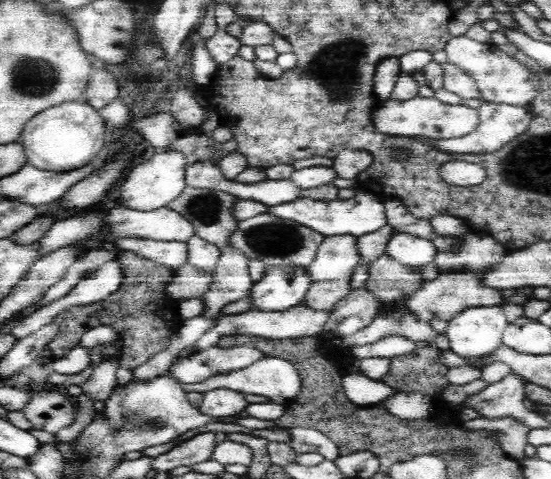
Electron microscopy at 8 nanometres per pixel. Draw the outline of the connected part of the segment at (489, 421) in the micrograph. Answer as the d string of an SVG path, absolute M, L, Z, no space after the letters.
M479 416L475 419L465 421L463 427L467 430L489 430L496 428L500 430L500 444L508 456L517 462L525 458L525 445L528 443L528 434L532 429L516 416Z

